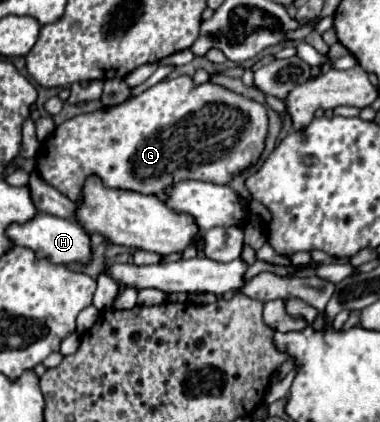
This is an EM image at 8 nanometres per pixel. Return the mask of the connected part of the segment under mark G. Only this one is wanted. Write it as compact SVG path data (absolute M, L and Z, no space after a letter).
M177 76L161 80L149 90L131 96L123 104L99 108L89 114L59 124L51 136L41 144L35 156L39 176L73 202L83 202L83 188L87 178L97 176L105 188L123 188L139 194L153 194L167 200L165 190L183 180L203 180L215 184L229 184L233 176L255 166L265 150L269 128L267 106L231 92L225 86L205 82L195 84L191 76Z

